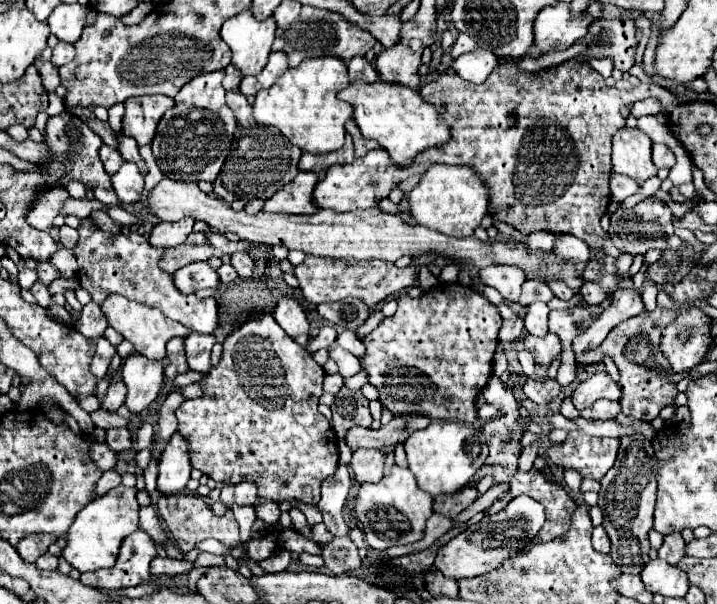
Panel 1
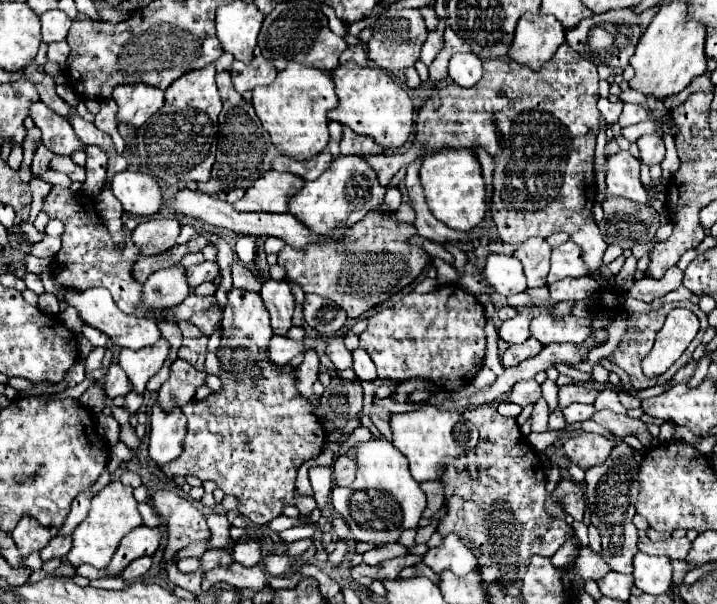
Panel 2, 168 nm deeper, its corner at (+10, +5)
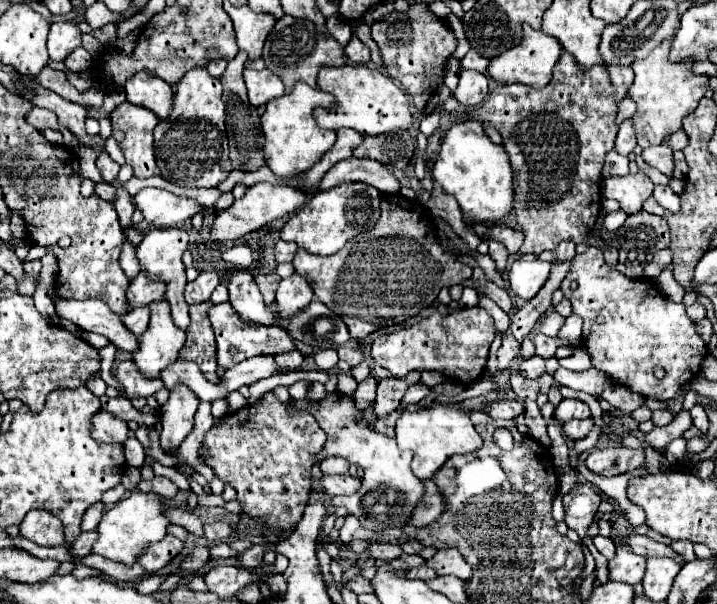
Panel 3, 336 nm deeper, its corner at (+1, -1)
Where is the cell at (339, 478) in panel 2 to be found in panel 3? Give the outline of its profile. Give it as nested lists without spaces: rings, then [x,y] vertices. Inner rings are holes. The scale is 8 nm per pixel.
[[[342,474],[342,476],[322,476],[322,488],[330,492],[330,496],[350,496],[360,490],[362,480],[358,476]]]

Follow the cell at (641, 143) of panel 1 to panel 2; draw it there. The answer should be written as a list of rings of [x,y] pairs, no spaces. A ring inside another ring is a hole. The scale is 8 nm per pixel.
[[[619,152],[607,160],[607,186],[605,192],[597,193],[595,201],[599,204],[609,195],[635,200],[645,204],[647,190],[639,180],[641,162],[635,160],[629,152]]]

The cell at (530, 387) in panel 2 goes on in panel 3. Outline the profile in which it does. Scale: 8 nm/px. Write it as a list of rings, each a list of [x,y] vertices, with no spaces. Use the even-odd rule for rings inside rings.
[[[498,400],[488,406],[488,414],[496,420],[514,420],[524,412],[524,404],[520,400]]]

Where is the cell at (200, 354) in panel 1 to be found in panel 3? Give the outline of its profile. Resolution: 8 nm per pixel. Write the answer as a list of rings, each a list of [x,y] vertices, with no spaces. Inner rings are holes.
[[[200,302],[190,306],[190,328],[186,330],[186,344],[180,352],[180,358],[192,360],[202,368],[206,380],[218,380],[216,372],[216,340],[206,310],[212,302]]]

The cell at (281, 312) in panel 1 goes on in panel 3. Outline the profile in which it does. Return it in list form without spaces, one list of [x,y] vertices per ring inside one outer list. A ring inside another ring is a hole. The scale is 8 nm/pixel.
[[[292,274],[290,278],[282,280],[276,290],[276,304],[280,318],[290,320],[294,314],[302,312],[310,304],[312,296],[314,296],[312,288],[302,276]]]

